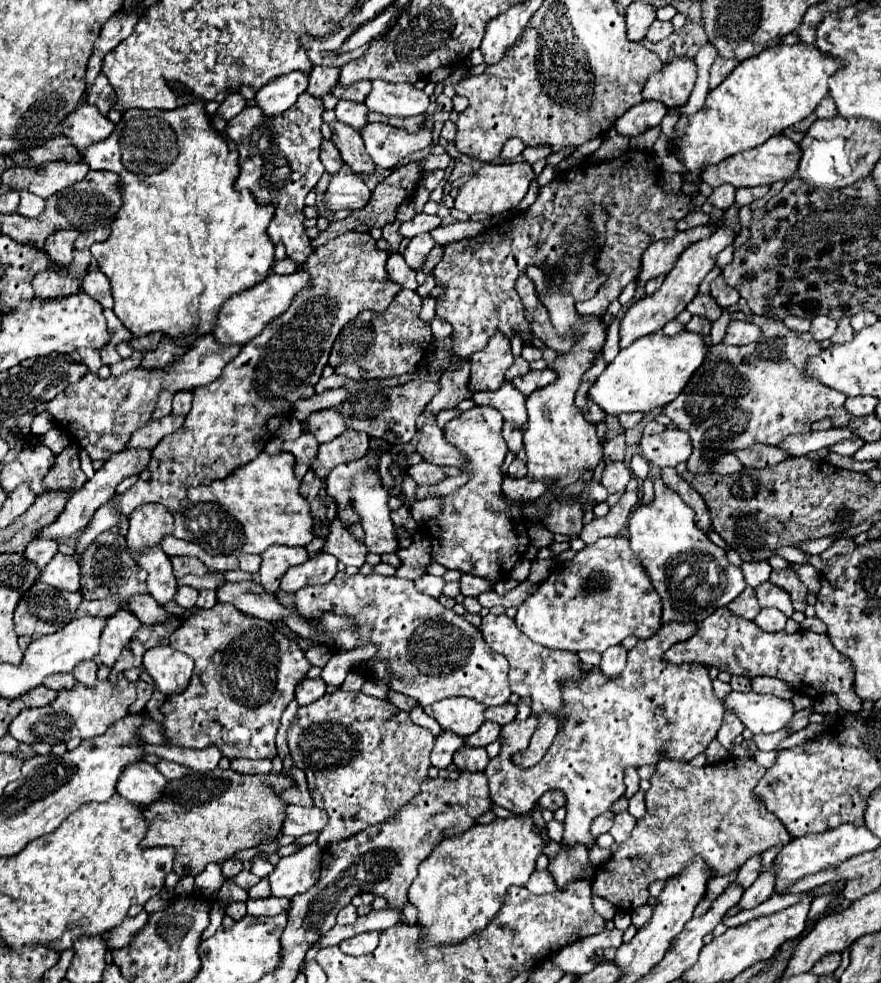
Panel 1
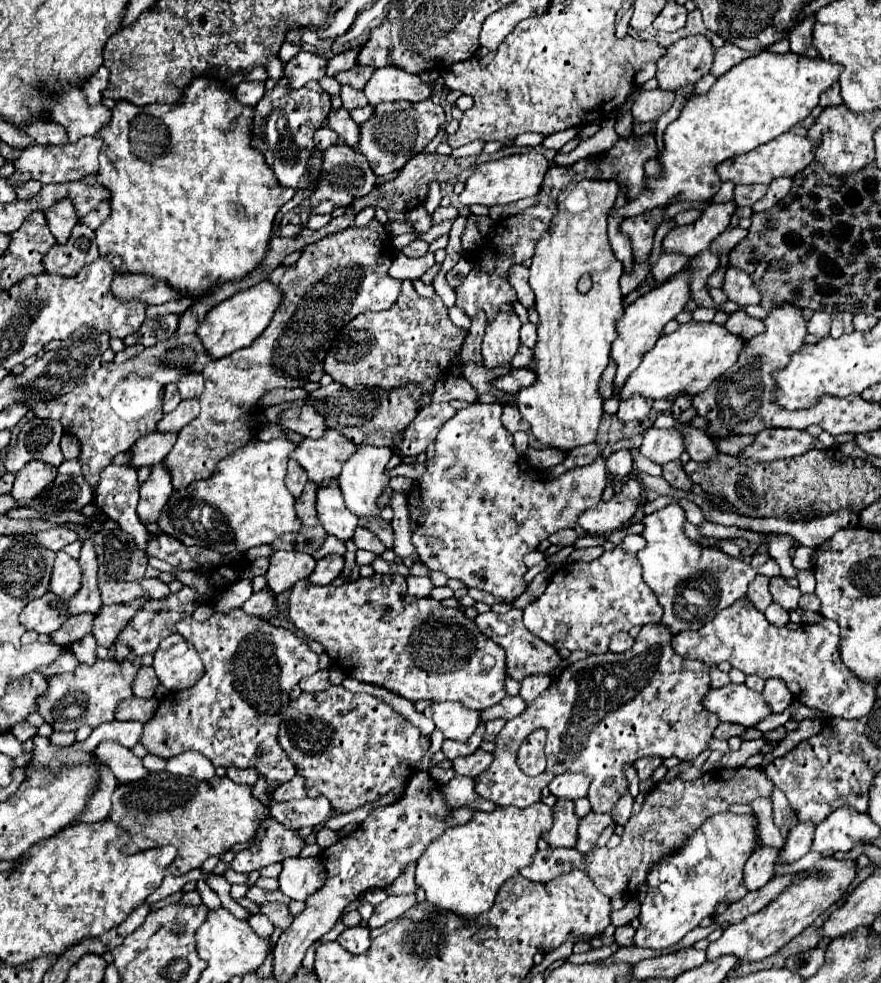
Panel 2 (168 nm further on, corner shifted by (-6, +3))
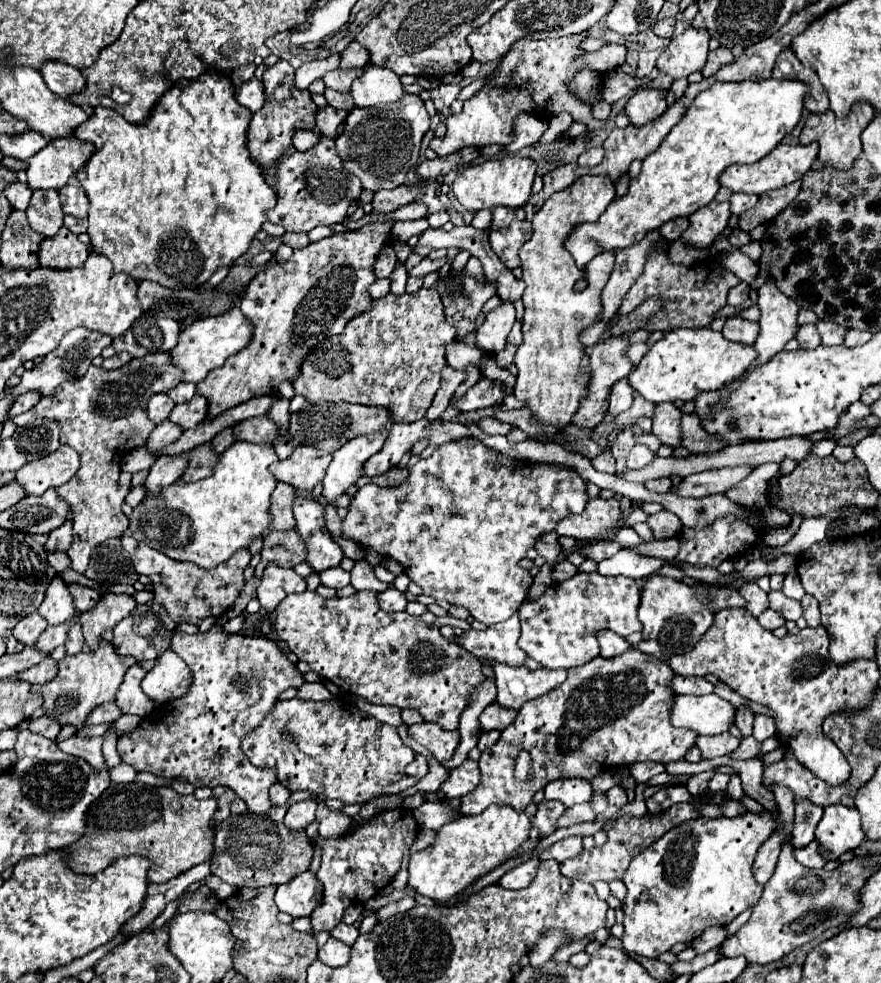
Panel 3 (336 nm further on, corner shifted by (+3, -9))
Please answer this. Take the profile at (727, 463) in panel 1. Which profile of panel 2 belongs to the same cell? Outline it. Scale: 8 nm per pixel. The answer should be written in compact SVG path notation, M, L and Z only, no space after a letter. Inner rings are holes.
M683 425L681 427L681 435L687 443L687 453L691 455L693 461L701 461L703 459L707 461L711 455L717 455L717 449L715 449L715 443L711 441L709 435L705 435L705 431L701 429L695 429L691 425Z

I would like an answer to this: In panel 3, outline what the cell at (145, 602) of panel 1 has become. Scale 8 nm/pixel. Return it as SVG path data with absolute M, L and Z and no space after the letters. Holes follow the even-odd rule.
M68 585L70 593L74 597L74 605L78 611L90 611L100 601L100 593L96 589L84 587L84 585Z

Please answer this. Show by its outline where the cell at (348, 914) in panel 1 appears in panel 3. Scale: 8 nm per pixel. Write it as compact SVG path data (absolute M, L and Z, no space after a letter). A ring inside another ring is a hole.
M338 923L338 927L334 927L332 931L330 931L330 935L332 937L336 937L336 939L340 939L342 943L346 943L346 945L354 945L354 941L358 939L358 929L354 927L354 925L346 925L346 923Z

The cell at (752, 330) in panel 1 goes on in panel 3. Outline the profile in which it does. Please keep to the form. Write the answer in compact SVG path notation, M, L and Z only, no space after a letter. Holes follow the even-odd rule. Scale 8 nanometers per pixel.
M730 317L724 323L722 335L728 341L736 341L736 343L742 343L742 345L752 345L754 339L758 337L758 323L752 323L752 321L740 319L740 317Z

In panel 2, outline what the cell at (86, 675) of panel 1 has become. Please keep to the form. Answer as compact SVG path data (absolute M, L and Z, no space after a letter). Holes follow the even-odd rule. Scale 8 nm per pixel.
M89 633L89 635L85 635L83 639L75 641L73 647L71 647L71 651L75 653L75 657L77 657L81 663L91 665L91 663L95 663L95 659L97 659L97 655L95 655L95 647L97 647L95 637Z

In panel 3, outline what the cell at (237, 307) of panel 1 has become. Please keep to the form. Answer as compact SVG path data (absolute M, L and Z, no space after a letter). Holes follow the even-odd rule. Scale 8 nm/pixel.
M232 307L224 315L198 319L190 327L182 329L178 345L170 351L170 355L174 363L184 371L184 381L198 383L206 377L210 369L222 367L230 355L242 351L242 347L246 347L250 339L252 339L252 321L240 311L240 307Z

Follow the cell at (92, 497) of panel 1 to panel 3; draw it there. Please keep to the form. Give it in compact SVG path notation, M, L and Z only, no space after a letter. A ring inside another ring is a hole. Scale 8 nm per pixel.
M164 421L164 423L156 425L156 429L150 433L146 449L152 455L158 455L158 451L164 451L168 445L172 445L174 441L178 441L180 435L182 435L180 427L174 427L170 421Z

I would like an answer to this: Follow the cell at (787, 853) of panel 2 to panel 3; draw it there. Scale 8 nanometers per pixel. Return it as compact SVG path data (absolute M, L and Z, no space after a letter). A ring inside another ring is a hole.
M796 803L796 817L792 831L792 845L796 849L802 849L810 841L814 841L814 829L820 819L822 819L822 807L814 803Z

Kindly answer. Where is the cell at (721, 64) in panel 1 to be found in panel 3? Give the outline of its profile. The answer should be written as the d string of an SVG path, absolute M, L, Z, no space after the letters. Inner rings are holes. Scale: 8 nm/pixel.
M720 47L720 49L716 49L716 51L710 51L708 63L706 63L706 67L702 69L704 79L712 77L722 65L728 65L728 63L732 63L732 61L734 61L734 55L732 55L730 51L726 51L724 47Z

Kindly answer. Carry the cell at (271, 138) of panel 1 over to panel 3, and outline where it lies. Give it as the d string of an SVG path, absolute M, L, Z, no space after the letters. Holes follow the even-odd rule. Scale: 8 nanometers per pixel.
M278 61L276 65L268 67L264 71L262 83L264 83L264 107L254 113L250 127L248 127L248 149L254 163L260 165L260 169L268 169L276 159L280 159L290 147L292 137L298 129L314 129L316 127L316 103L312 101L310 91L298 91L294 87L294 69L288 61Z

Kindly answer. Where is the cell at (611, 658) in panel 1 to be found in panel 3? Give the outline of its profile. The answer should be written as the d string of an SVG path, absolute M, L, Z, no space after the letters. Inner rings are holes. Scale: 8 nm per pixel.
M602 631L602 635L598 635L598 643L600 643L600 657L606 657L606 659L616 657L630 649L626 639L620 635L614 635L612 631Z

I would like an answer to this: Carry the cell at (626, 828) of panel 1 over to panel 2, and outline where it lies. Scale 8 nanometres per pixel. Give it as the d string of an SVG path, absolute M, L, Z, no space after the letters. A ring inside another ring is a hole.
M627 793L619 799L619 803L615 803L615 807L611 809L611 817L617 825L625 825L631 817L631 807L633 807L633 797Z

